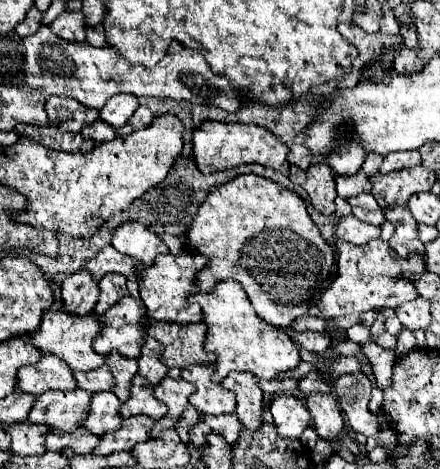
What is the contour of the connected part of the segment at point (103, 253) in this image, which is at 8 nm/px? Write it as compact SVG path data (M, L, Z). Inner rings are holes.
M107 245L105 249L101 249L89 263L87 267L89 273L95 277L95 281L99 281L107 273L115 271L125 275L127 279L137 279L137 259L129 259L127 255L117 253L111 245Z

